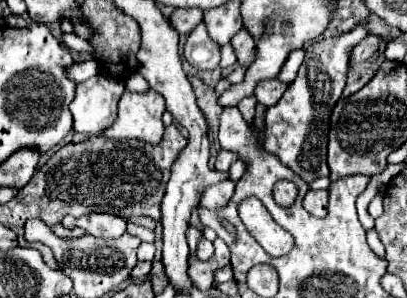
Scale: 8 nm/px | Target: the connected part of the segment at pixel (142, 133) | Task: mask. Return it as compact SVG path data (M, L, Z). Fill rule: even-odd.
M125 89L125 93L121 95L119 101L119 115L115 119L115 123L103 133L109 139L139 139L139 141L147 141L147 143L159 143L163 139L163 121L161 115L165 113L165 99L149 89L149 93L129 93L129 89Z

